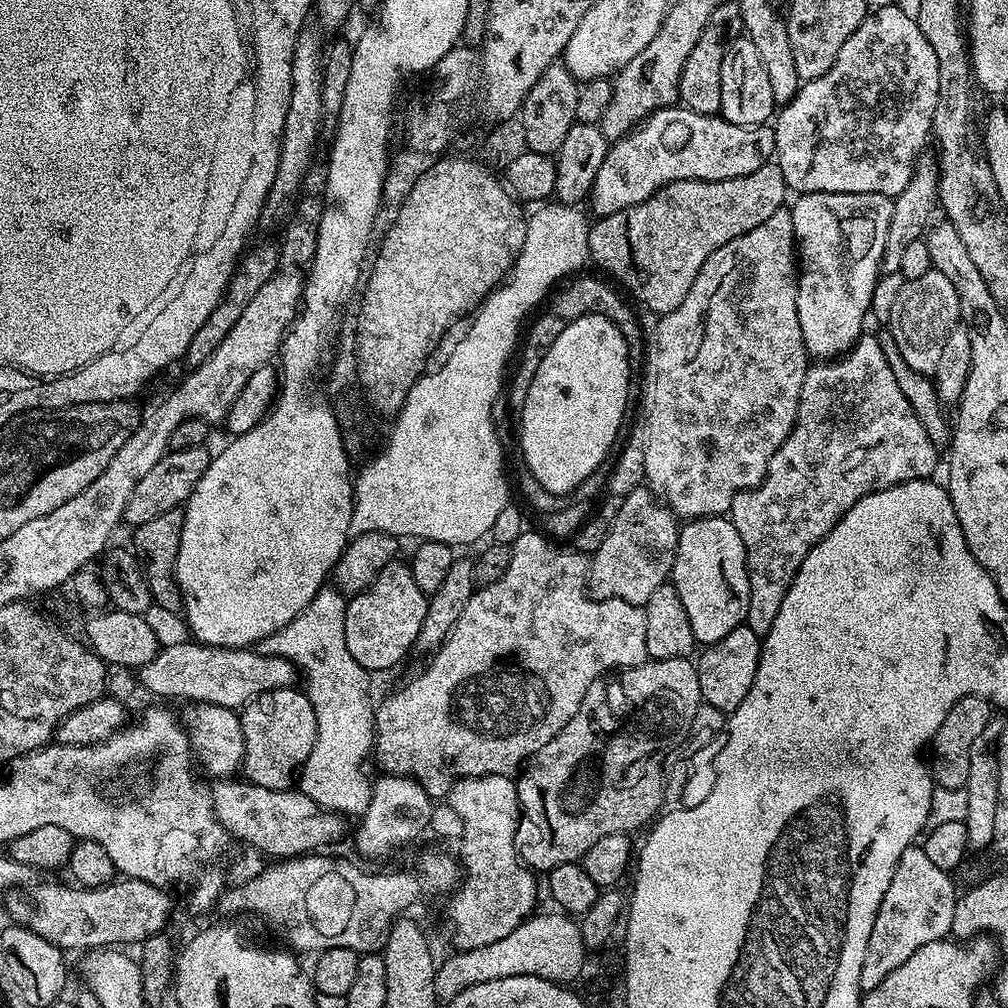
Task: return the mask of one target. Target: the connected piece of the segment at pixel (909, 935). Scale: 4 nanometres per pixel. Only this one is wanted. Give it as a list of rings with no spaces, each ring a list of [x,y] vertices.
[[[923,847],[908,848],[902,858],[898,858],[886,898],[882,898],[882,906],[878,906],[874,930],[870,930],[870,942],[866,946],[866,958],[862,962],[860,975],[860,986],[864,992],[874,990],[874,986],[878,986],[878,982],[882,982],[890,970],[898,970],[898,966],[902,966],[902,962],[906,962],[914,950],[922,950],[926,942],[938,942],[951,933],[958,895],[952,878],[949,873],[934,866],[934,862],[930,862]]]

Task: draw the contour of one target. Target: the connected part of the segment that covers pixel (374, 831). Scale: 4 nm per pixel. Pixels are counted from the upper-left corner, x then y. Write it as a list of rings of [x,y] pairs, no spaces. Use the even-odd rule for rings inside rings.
[[[392,773],[381,775],[381,777],[373,783],[370,806],[361,815],[360,828],[354,840],[357,850],[366,858],[384,858],[393,850],[416,839],[422,832],[425,833],[429,829],[434,807],[433,797],[426,794],[425,788],[418,781]]]

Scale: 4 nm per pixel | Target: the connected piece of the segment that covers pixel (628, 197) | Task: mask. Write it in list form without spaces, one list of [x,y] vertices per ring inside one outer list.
[[[683,106],[663,108],[609,147],[590,193],[590,205],[597,217],[609,216],[619,208],[648,200],[670,182],[729,180],[754,174],[775,155],[775,127],[734,126],[719,114],[707,116]]]

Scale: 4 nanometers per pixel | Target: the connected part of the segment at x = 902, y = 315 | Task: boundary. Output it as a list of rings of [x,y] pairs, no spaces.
[[[935,270],[922,274],[922,278],[905,280],[904,285],[898,290],[888,311],[886,324],[892,330],[903,358],[906,358],[906,362],[914,370],[927,374],[935,373],[938,358],[942,358],[942,346],[946,346],[946,338],[950,334],[950,330],[960,319],[960,304],[956,301],[957,298],[958,290],[954,290],[950,278],[946,278],[946,274]]]

